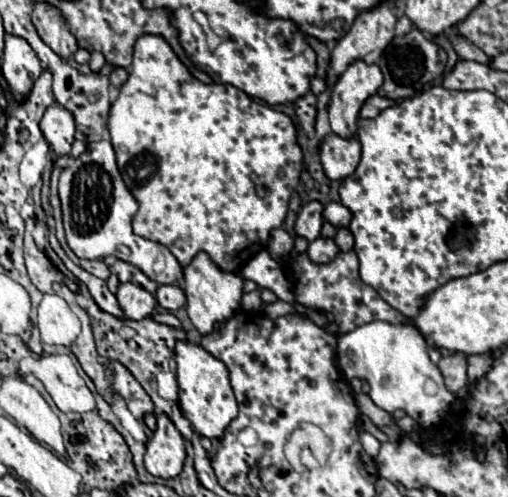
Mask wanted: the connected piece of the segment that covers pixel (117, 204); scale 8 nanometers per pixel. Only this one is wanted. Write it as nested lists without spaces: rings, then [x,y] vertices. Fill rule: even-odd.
[[[110,141],[88,143],[88,149],[74,161],[74,165],[62,169],[58,193],[62,201],[66,241],[80,259],[104,259],[112,255],[140,267],[140,271],[158,285],[174,285],[176,279],[182,279],[178,259],[164,245],[132,233],[132,217],[138,211],[138,203],[122,181]]]

